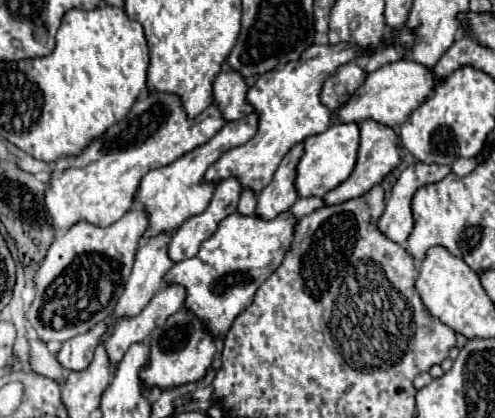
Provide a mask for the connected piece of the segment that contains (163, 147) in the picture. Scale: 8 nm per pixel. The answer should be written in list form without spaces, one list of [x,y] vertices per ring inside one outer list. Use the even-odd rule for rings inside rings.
[[[150,93],[138,99],[130,113],[114,123],[104,135],[96,137],[80,155],[70,155],[50,165],[50,181],[44,203],[58,231],[68,231],[80,221],[96,227],[116,223],[132,209],[132,195],[140,179],[152,171],[166,167],[190,153],[198,145],[208,143],[224,125],[216,105],[204,109],[198,117],[188,119],[180,107],[180,99],[164,93]]]

